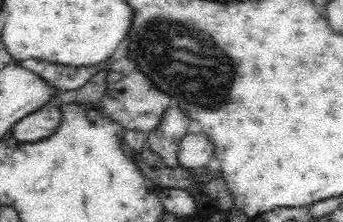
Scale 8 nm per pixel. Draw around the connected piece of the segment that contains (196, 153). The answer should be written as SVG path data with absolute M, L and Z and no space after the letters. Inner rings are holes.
M204 133L186 135L178 147L178 162L185 169L204 168L214 157L214 143Z

